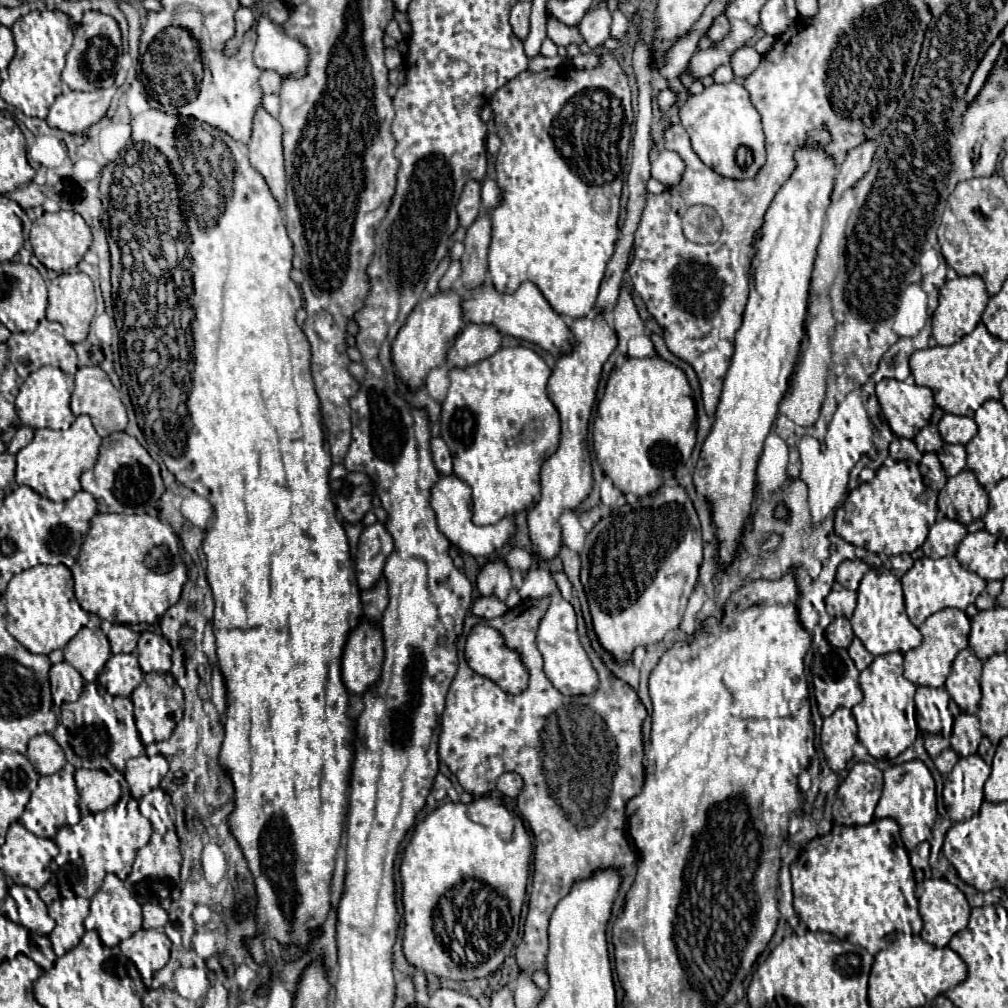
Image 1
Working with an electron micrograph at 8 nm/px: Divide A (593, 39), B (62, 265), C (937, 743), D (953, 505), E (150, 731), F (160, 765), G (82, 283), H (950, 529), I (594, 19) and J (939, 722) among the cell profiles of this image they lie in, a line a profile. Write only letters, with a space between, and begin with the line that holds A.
A I
B
C
D
E
F
G
H
J

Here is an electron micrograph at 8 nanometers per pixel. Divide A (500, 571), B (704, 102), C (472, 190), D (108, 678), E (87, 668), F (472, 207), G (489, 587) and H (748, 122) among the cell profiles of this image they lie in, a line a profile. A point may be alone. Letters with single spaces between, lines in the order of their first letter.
A G
B H
C F
D
E

